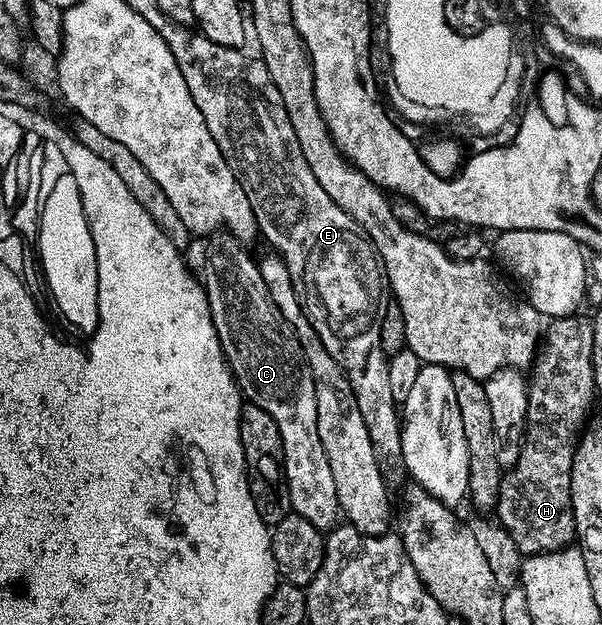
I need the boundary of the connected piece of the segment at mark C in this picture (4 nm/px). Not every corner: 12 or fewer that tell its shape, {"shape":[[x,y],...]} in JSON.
{"shape":[[207,247],[205,290],[244,400],[281,429],[292,512],[340,522],[313,373],[256,256]]}

